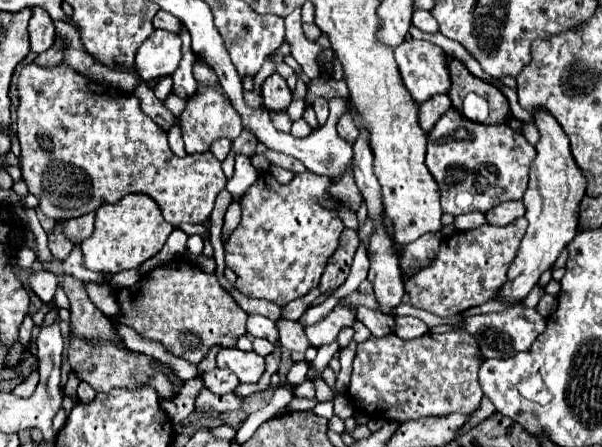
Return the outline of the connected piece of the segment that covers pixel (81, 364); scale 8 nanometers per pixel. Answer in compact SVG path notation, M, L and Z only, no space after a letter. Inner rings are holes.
M66 274L62 286L70 300L70 316L72 316L74 336L70 338L68 362L70 362L70 370L76 374L76 378L80 382L90 384L96 392L110 392L114 386L136 388L140 384L150 384L158 390L158 396L172 400L174 394L172 394L172 386L168 382L168 374L172 374L172 370L160 362L154 362L154 358L150 358L146 354L126 350L122 340L116 336L110 320L98 308L94 308L94 304L90 302L84 282ZM84 338L94 338L98 342L98 346L88 346L84 342Z

